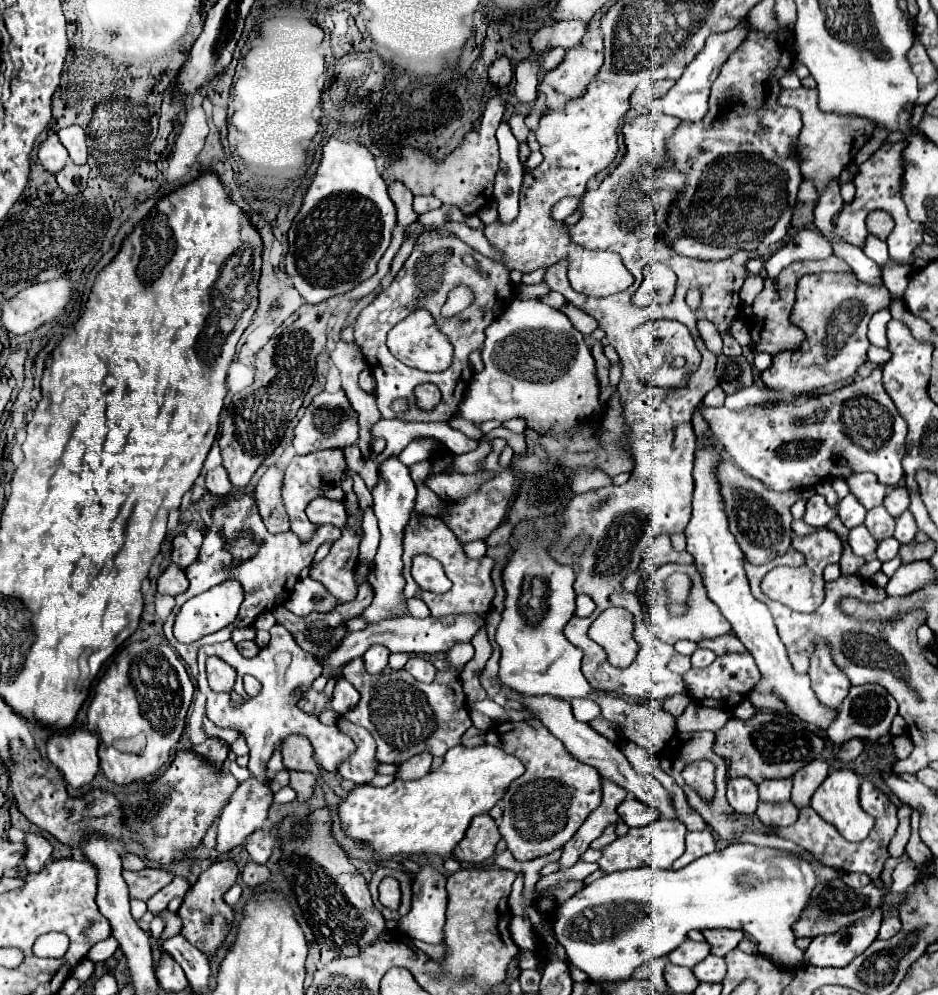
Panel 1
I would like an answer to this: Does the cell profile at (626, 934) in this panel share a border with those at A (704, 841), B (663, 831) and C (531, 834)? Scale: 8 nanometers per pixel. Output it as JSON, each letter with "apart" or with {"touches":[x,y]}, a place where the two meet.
{"A":{"touches":[693,861]},"B":{"touches":[639,867]},"C":"apart"}

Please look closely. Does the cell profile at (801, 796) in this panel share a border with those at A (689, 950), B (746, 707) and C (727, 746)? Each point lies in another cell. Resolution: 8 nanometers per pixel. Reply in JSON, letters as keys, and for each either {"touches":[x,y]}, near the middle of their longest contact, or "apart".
{"A":"apart","B":"apart","C":{"touches":[806,764]}}

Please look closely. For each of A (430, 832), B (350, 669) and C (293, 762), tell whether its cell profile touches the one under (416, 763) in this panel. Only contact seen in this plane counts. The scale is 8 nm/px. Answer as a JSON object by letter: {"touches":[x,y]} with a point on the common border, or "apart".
{"A":{"touches":[413,779]},"B":{"touches":[415,755]},"C":"apart"}

